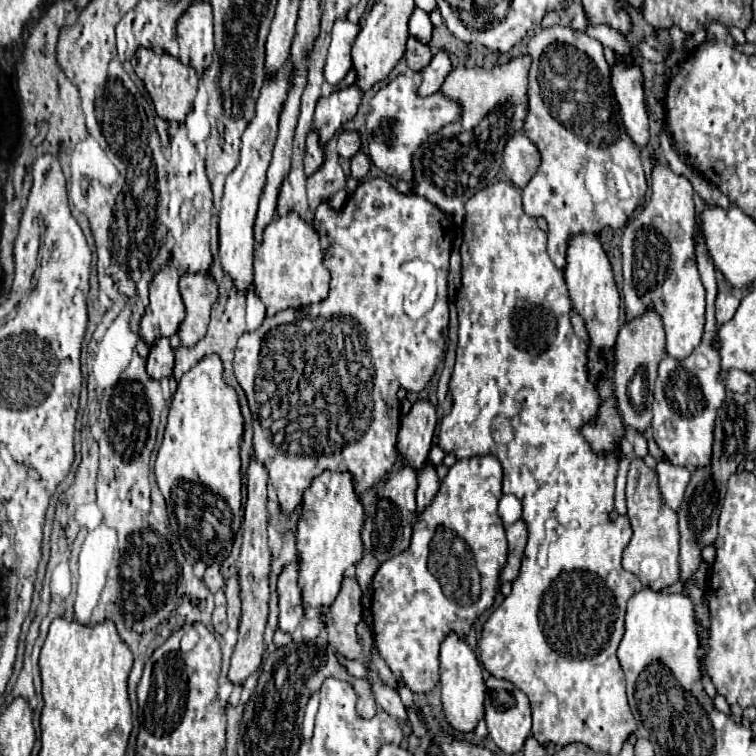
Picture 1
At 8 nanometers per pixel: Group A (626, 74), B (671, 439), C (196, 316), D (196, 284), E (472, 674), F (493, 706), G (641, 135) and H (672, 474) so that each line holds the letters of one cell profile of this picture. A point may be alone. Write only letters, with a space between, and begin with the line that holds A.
A G
B
C D
E
F
H

